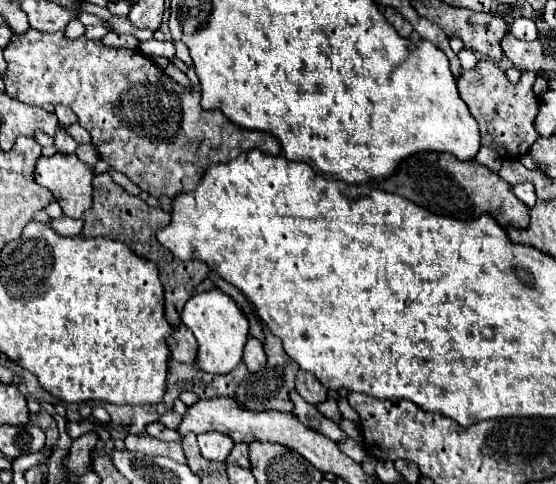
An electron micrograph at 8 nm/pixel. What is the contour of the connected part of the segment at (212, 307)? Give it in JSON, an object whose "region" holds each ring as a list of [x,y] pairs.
{"region":[[[213,288],[209,292],[191,296],[181,310],[181,320],[197,338],[195,366],[199,370],[209,374],[227,374],[241,362],[241,352],[249,338],[249,322],[241,308],[227,294]]]}

